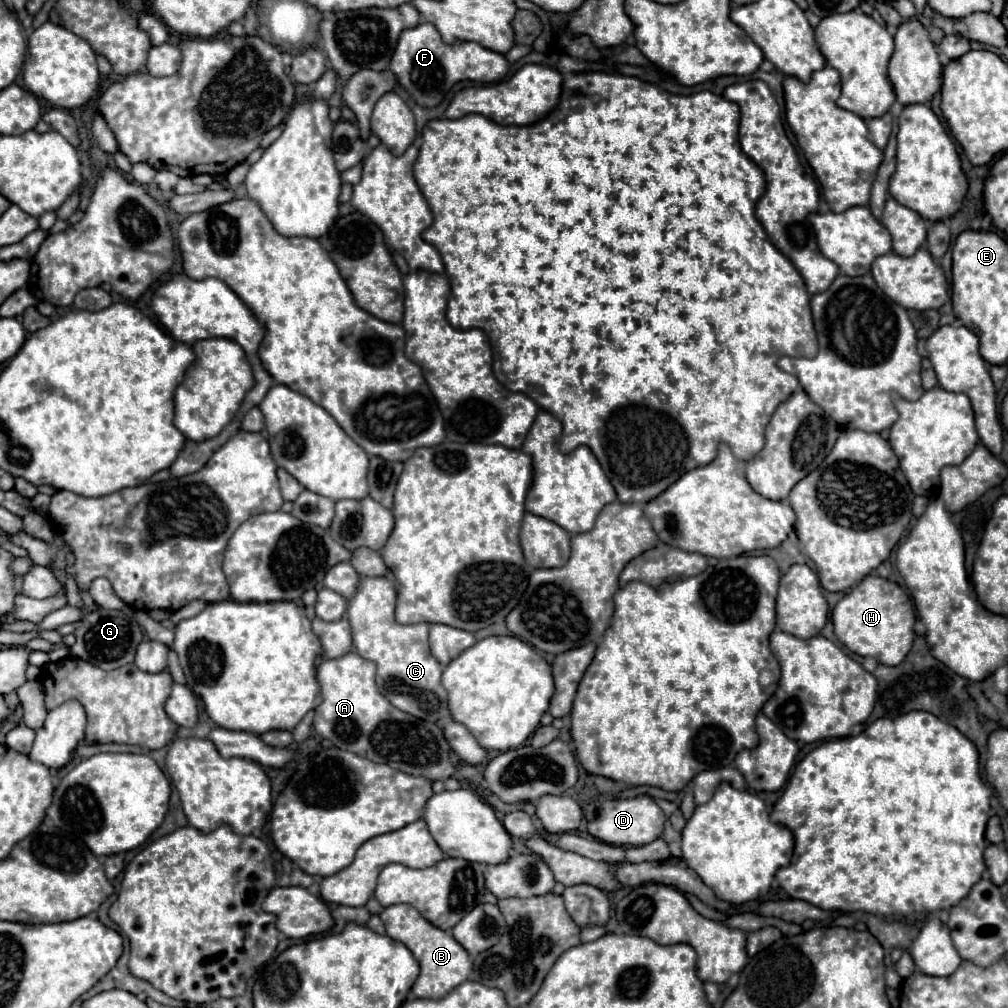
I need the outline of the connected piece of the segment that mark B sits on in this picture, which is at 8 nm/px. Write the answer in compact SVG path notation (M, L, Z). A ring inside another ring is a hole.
M409 904L387 906L381 912L381 920L387 928L387 936L403 942L421 966L421 974L411 988L415 998L439 1000L439 996L447 996L447 992L451 992L451 988L457 988L459 984L463 984L463 980L469 978L473 964L471 964L467 950L449 932L443 932L437 926L433 926L431 922L427 922L413 906L409 906Z

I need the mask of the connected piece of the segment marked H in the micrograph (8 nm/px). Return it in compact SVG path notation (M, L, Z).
M865 576L851 588L831 612L835 636L839 642L859 656L873 656L885 666L897 666L909 654L915 640L915 608L909 594L897 584L881 576Z

